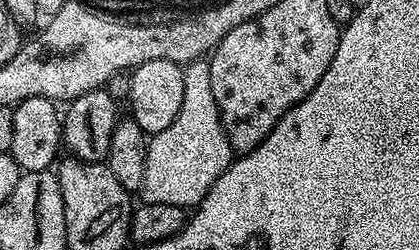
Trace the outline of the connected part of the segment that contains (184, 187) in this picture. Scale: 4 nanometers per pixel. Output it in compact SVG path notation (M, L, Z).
M208 62L186 63L183 67L183 106L175 121L163 129L163 133L152 136L145 149L145 168L143 169L143 187L139 195L144 202L159 202L175 205L184 209L196 208L203 201L205 194L215 185L215 181L233 162L235 152L227 133L221 124L219 109L215 105L215 93L211 93L211 73Z

